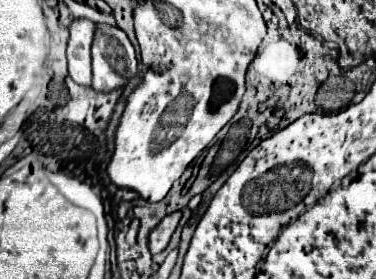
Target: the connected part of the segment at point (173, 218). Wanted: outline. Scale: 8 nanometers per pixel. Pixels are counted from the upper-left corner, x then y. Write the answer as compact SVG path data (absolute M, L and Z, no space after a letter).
M173 212L153 228L153 232L149 234L149 252L151 254L159 254L167 248L171 234L175 232L175 228L179 224L179 218L181 218L181 212Z

